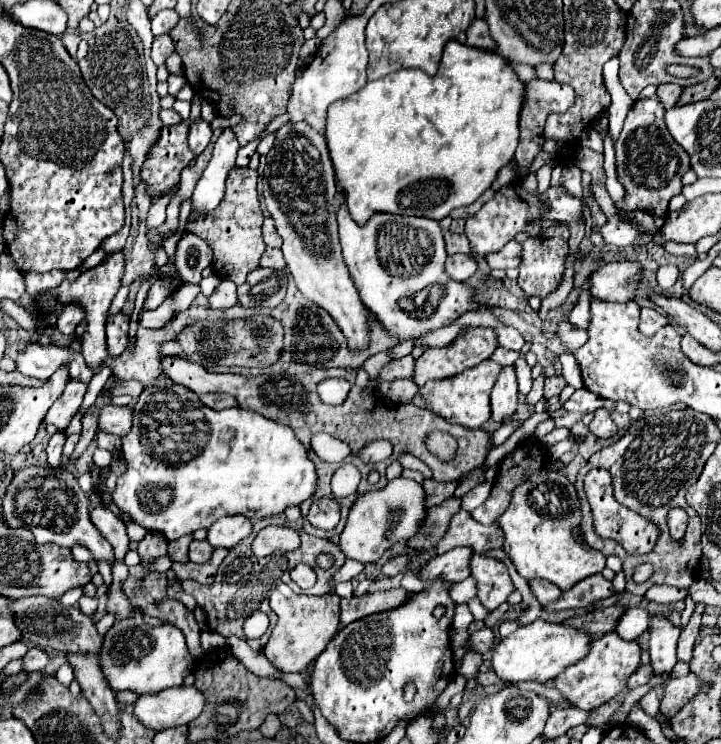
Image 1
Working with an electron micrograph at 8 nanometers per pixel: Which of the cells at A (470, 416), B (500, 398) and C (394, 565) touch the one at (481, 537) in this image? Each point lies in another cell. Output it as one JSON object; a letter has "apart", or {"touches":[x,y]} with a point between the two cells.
{"A":"apart","B":"apart","C":"apart"}

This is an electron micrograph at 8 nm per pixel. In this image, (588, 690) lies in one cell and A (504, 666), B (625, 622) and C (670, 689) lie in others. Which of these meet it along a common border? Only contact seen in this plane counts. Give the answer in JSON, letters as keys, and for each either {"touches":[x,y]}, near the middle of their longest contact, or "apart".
{"A":{"touches":[575,662]},"B":{"touches":[621,637]},"C":"apart"}

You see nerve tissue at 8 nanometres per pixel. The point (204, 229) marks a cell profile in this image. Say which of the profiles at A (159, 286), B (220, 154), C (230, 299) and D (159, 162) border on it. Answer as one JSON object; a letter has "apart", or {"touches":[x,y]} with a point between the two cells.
{"A":"apart","B":{"touches":[221,199]},"C":{"touches":[230,280]},"D":"apart"}

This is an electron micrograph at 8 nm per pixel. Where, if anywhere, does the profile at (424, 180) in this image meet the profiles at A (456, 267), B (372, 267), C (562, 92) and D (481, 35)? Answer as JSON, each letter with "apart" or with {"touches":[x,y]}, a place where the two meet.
{"A":"apart","B":{"touches":[386,213]},"C":{"touches":[518,122]},"D":{"touches":[480,49]}}

